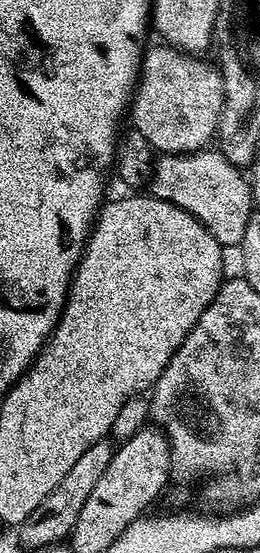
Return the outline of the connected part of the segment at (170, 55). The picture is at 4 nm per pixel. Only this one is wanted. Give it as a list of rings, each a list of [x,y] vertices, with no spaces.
[[[149,46],[140,65],[140,77],[136,81],[130,104],[131,126],[157,152],[166,155],[190,155],[193,151],[205,150],[213,142],[216,126],[220,123],[220,111],[224,107],[224,79],[215,62],[207,63],[204,57],[179,51],[177,47]]]

